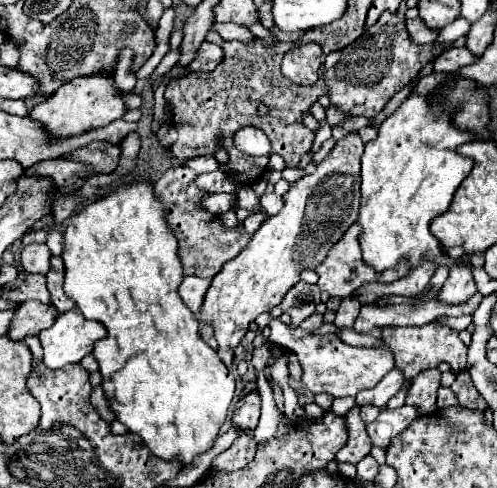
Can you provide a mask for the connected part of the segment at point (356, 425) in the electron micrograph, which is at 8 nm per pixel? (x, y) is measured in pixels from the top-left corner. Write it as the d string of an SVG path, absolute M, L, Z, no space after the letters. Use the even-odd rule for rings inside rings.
M354 406L348 416L346 416L346 424L348 424L348 444L336 454L338 462L348 462L348 464L358 464L362 458L366 458L370 454L372 448L372 440L366 432L366 424L360 418L360 410L358 406Z

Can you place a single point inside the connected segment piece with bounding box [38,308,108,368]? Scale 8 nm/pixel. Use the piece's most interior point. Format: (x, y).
(71, 338)

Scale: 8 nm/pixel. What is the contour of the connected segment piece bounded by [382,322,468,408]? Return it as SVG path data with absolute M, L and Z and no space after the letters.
M432 322L432 324L424 324L422 327L398 327L398 326L384 326L382 328L382 340L390 346L392 354L394 354L394 364L396 368L402 372L404 376L404 386L400 388L398 394L394 394L390 400L388 400L388 408L400 408L404 406L404 398L406 398L406 392L410 388L410 382L414 376L418 376L422 370L426 368L438 368L440 362L448 362L450 368L458 374L466 368L466 346L464 342L460 342L458 338L458 332L452 330L450 326L444 326L444 324L438 324L438 322Z

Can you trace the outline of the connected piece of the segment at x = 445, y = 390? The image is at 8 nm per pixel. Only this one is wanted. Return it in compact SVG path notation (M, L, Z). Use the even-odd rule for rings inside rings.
M441 386L437 392L437 406L440 410L458 406L459 403L450 387Z

